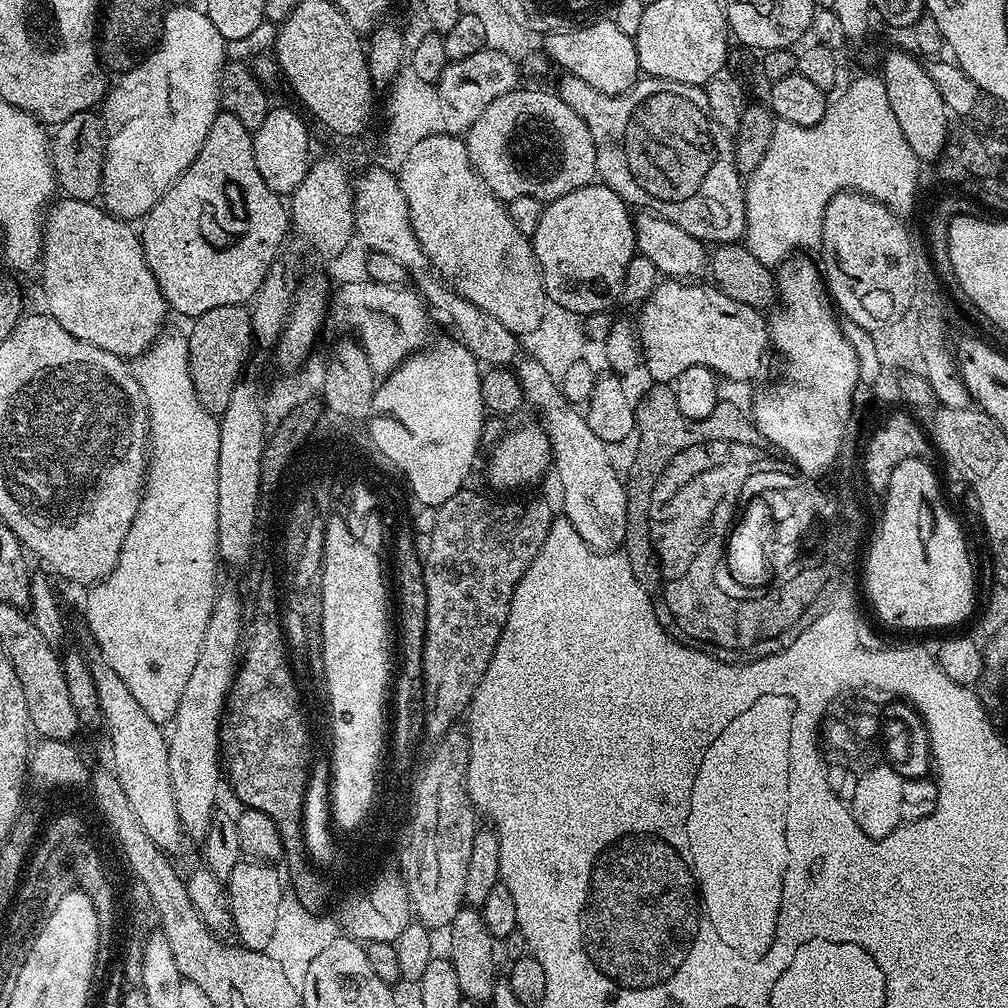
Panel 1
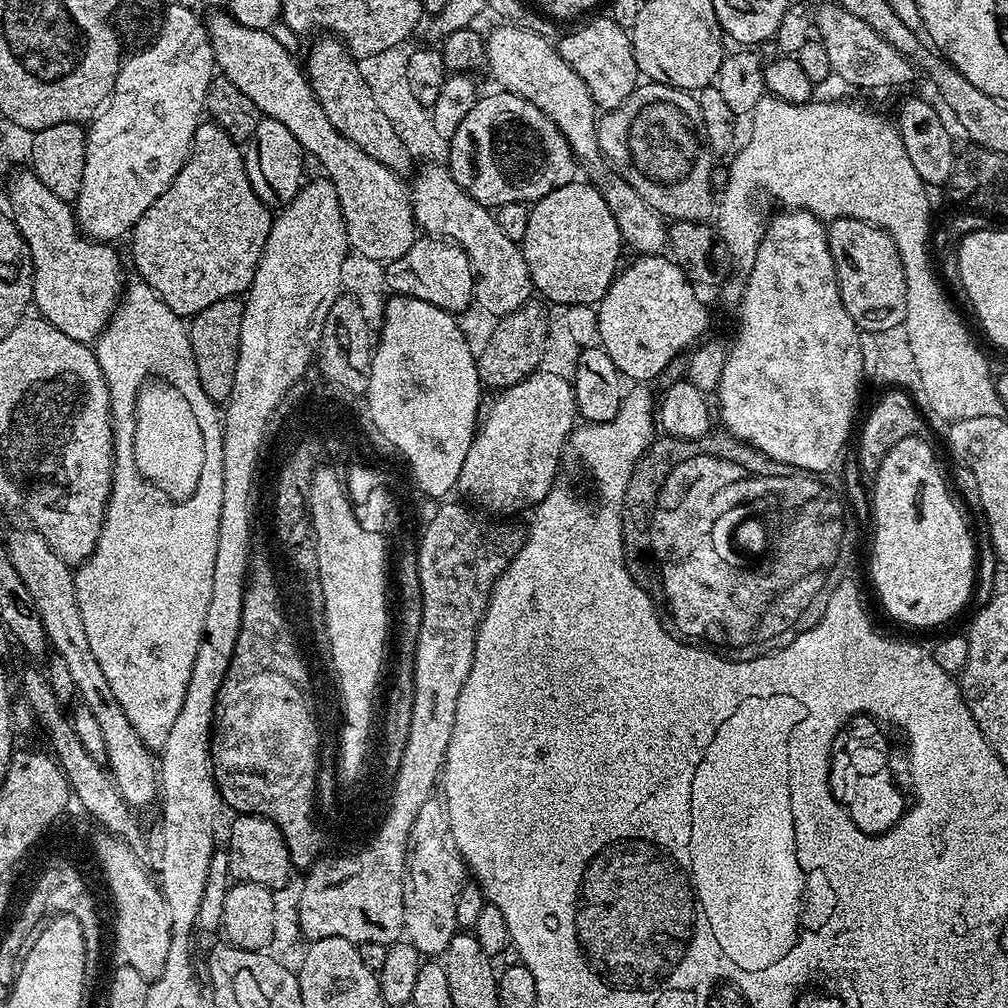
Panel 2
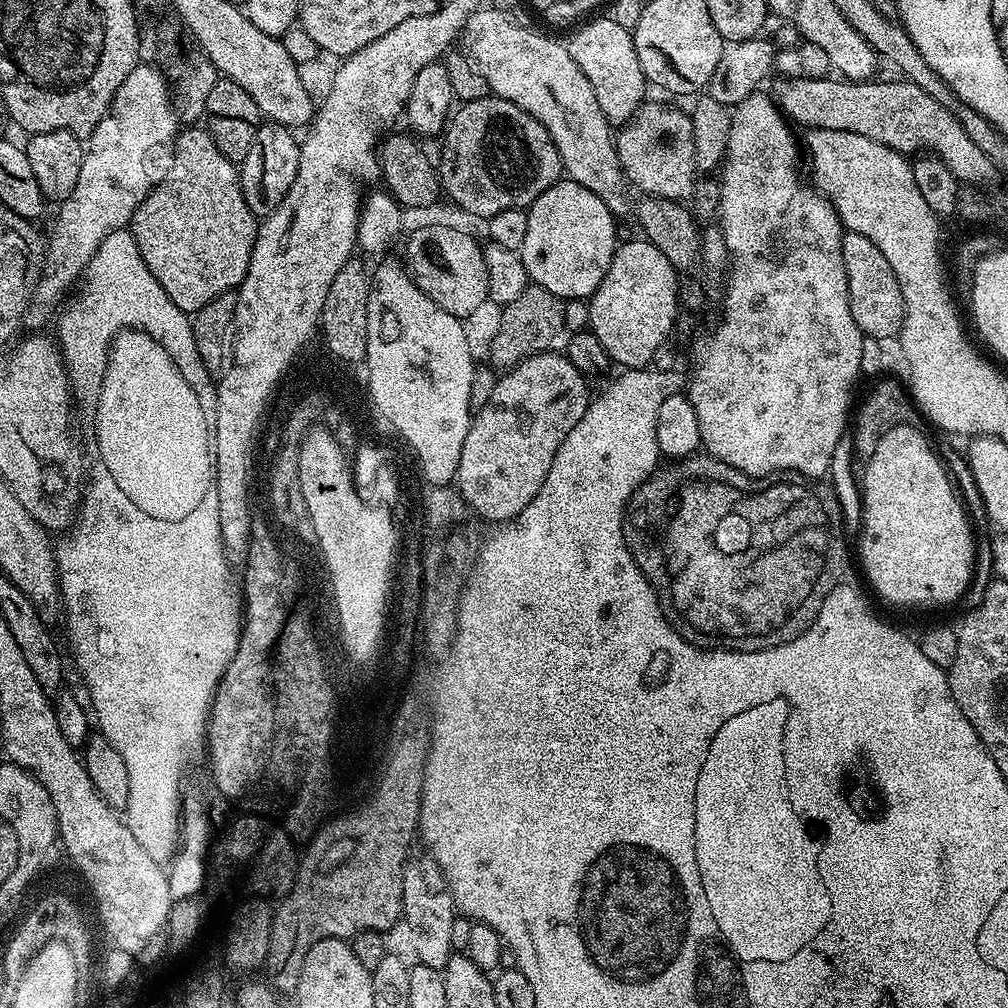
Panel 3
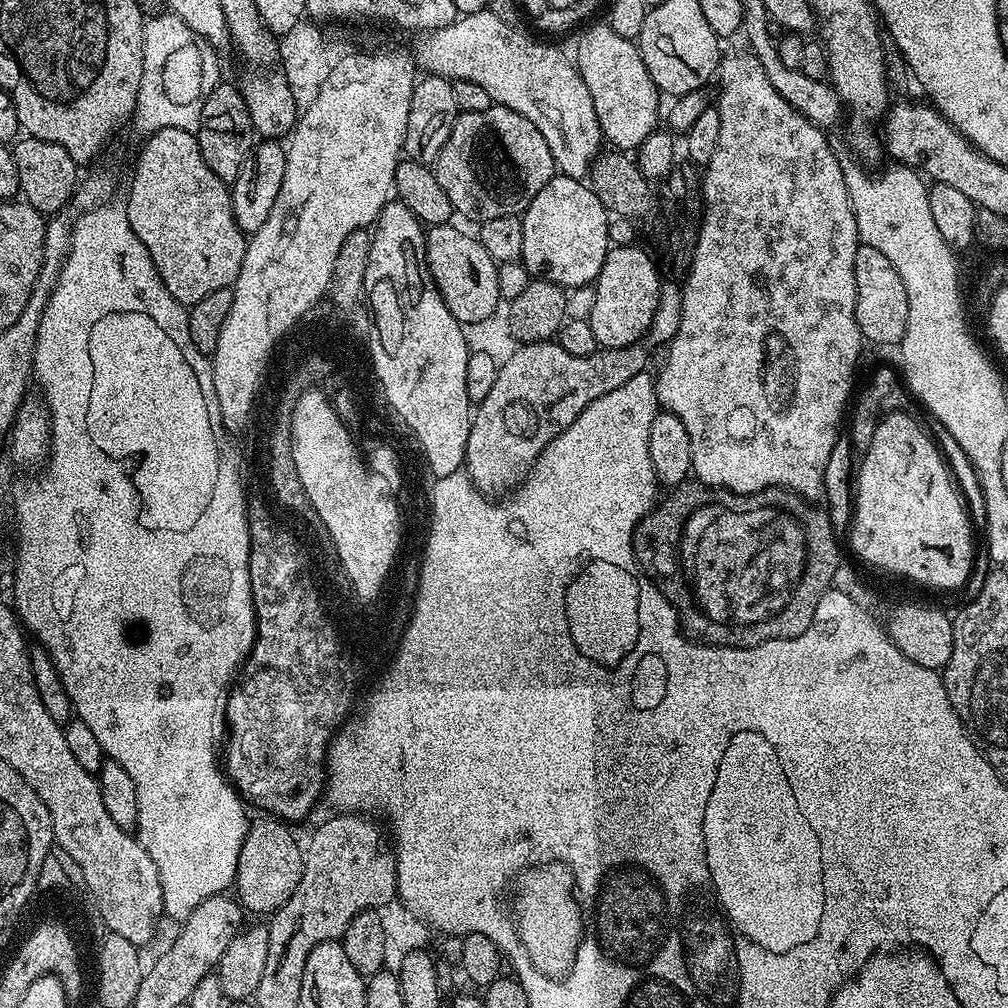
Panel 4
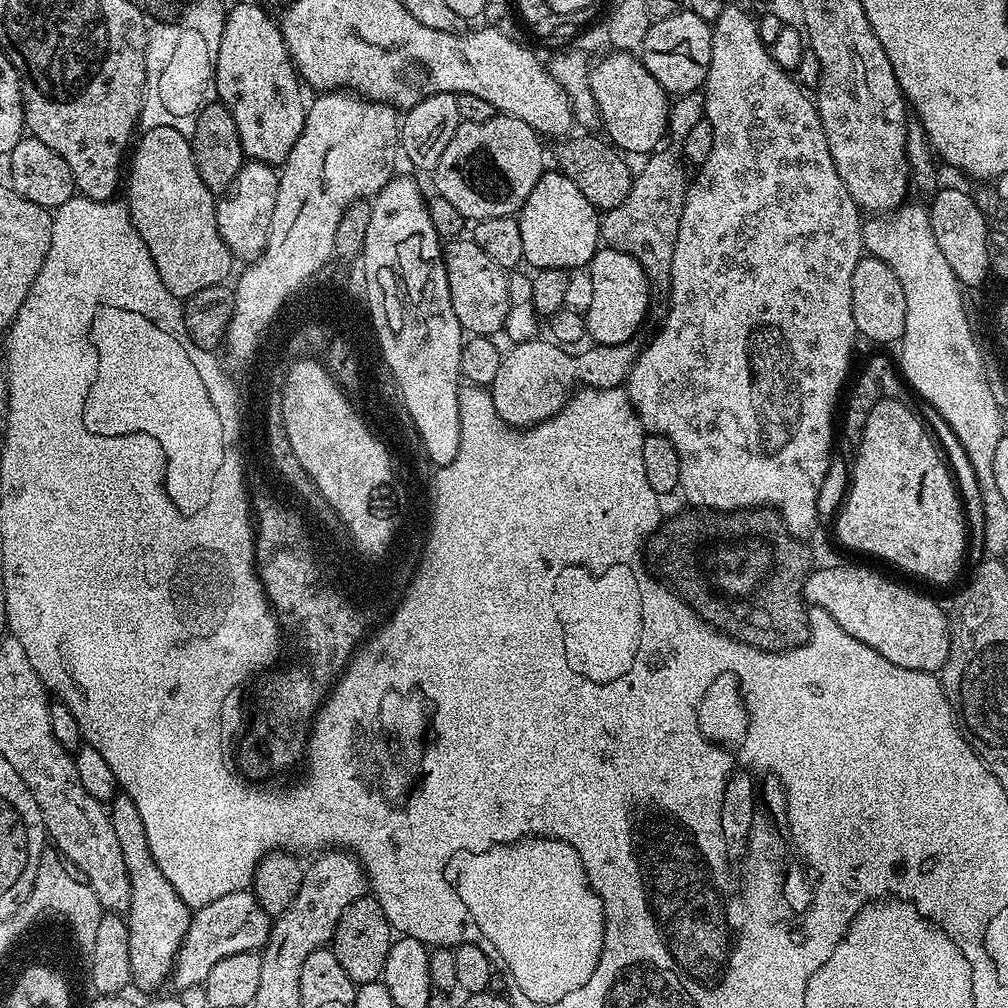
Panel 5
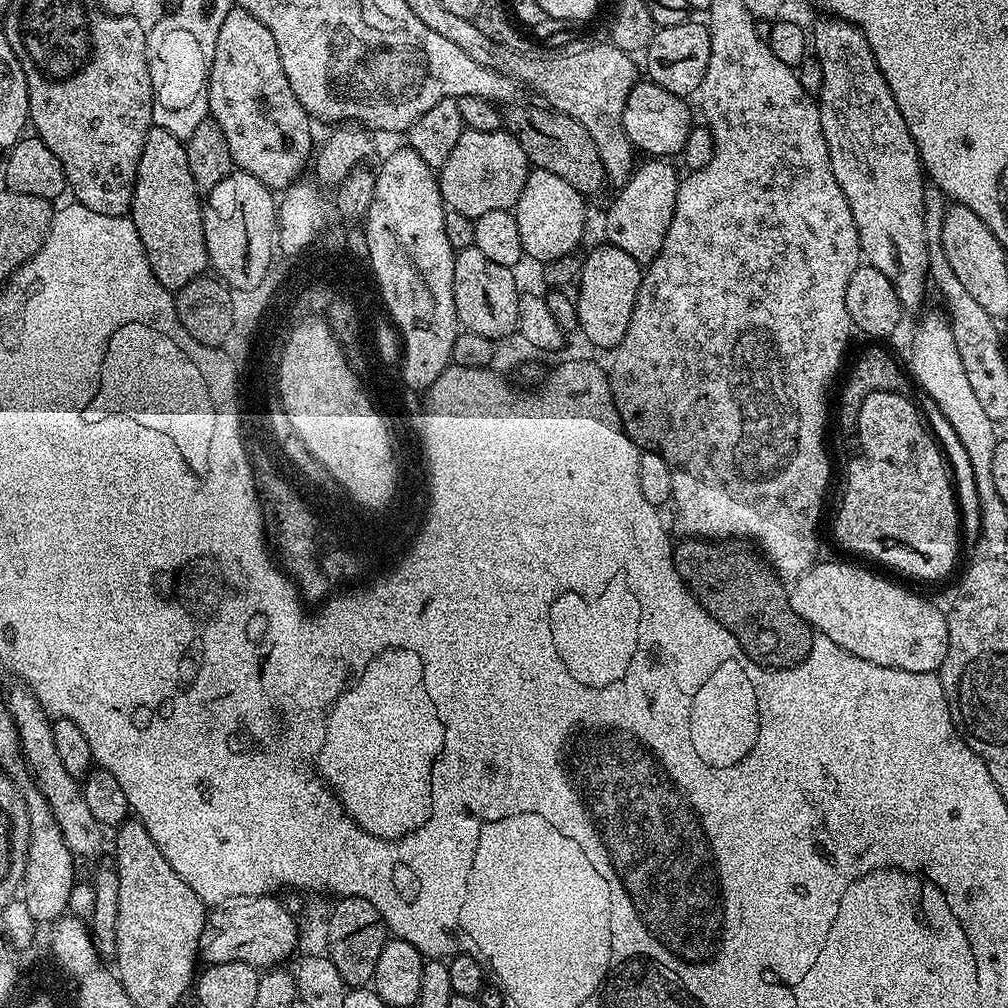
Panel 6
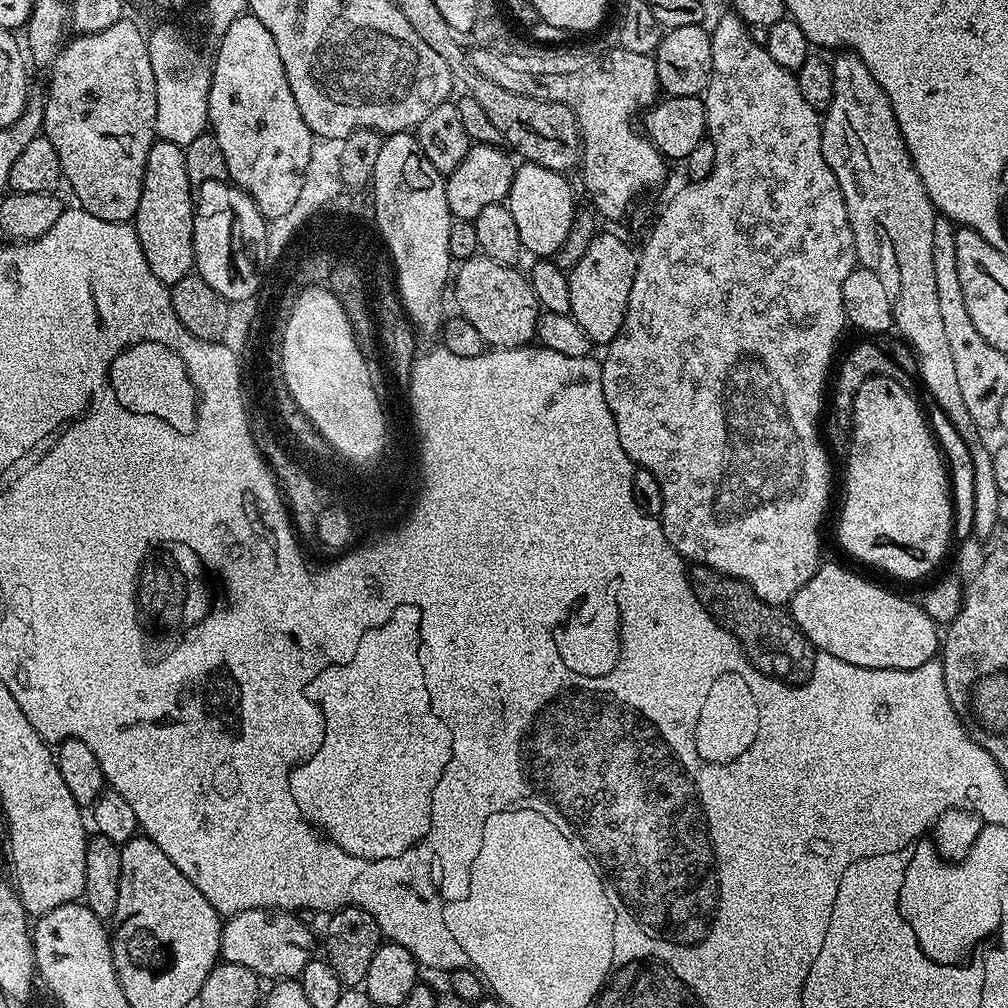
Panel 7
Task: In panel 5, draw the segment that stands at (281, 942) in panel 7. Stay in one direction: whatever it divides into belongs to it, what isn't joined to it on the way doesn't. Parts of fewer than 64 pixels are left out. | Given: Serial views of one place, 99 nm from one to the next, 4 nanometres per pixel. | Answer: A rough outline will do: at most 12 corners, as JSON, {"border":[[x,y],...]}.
{"border":[[249,889],[195,909],[170,973],[203,985],[223,958],[263,949],[271,915]]}

